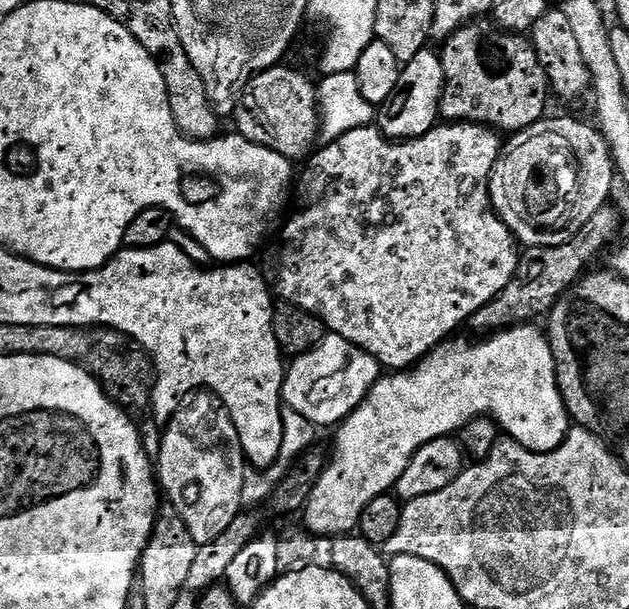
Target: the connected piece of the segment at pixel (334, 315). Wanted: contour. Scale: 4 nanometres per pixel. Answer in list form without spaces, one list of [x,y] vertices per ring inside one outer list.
[[[445,122],[440,126],[433,128],[427,134],[417,136],[416,138],[414,138],[414,140],[403,140],[398,142],[395,140],[390,140],[388,136],[384,136],[381,133],[380,128],[376,126],[370,126],[367,128],[356,128],[355,130],[351,130],[347,134],[343,134],[341,137],[339,137],[339,139],[330,140],[328,141],[328,143],[321,147],[318,147],[316,151],[314,151],[312,155],[308,157],[308,160],[310,159],[309,169],[307,169],[306,172],[302,174],[302,176],[300,173],[299,179],[296,181],[295,200],[297,196],[297,209],[295,209],[294,212],[292,209],[292,211],[288,213],[287,219],[280,225],[279,235],[276,237],[276,239],[278,238],[277,245],[275,245],[269,253],[267,253],[268,251],[264,253],[264,256],[266,255],[265,268],[263,267],[265,283],[269,285],[270,293],[272,293],[272,295],[276,297],[278,301],[287,304],[294,304],[295,306],[299,306],[303,310],[307,310],[311,314],[315,314],[322,320],[323,323],[325,323],[326,329],[328,329],[328,331],[332,333],[332,335],[347,338],[347,342],[351,342],[357,348],[361,348],[367,354],[371,354],[372,356],[374,356],[375,359],[377,359],[378,365],[380,365],[382,369],[412,369],[414,365],[424,360],[425,357],[428,356],[429,353],[437,347],[437,345],[444,344],[446,340],[450,339],[450,337],[452,337],[454,333],[456,333],[453,331],[455,331],[456,328],[464,322],[464,320],[465,323],[472,321],[473,316],[480,308],[490,304],[491,301],[493,301],[493,299],[495,299],[495,297],[498,296],[498,294],[503,290],[503,286],[507,286],[507,282],[511,282],[511,278],[513,277],[513,275],[515,274],[515,270],[517,269],[517,261],[519,259],[519,241],[517,237],[513,235],[513,231],[511,231],[509,227],[507,227],[505,223],[503,223],[503,221],[500,220],[499,217],[497,217],[497,211],[493,209],[491,194],[489,193],[489,179],[491,178],[491,174],[495,170],[497,159],[501,157],[501,153],[503,151],[502,137],[498,135],[498,133],[494,131],[494,129],[485,127],[484,124],[462,124],[460,122]]]

